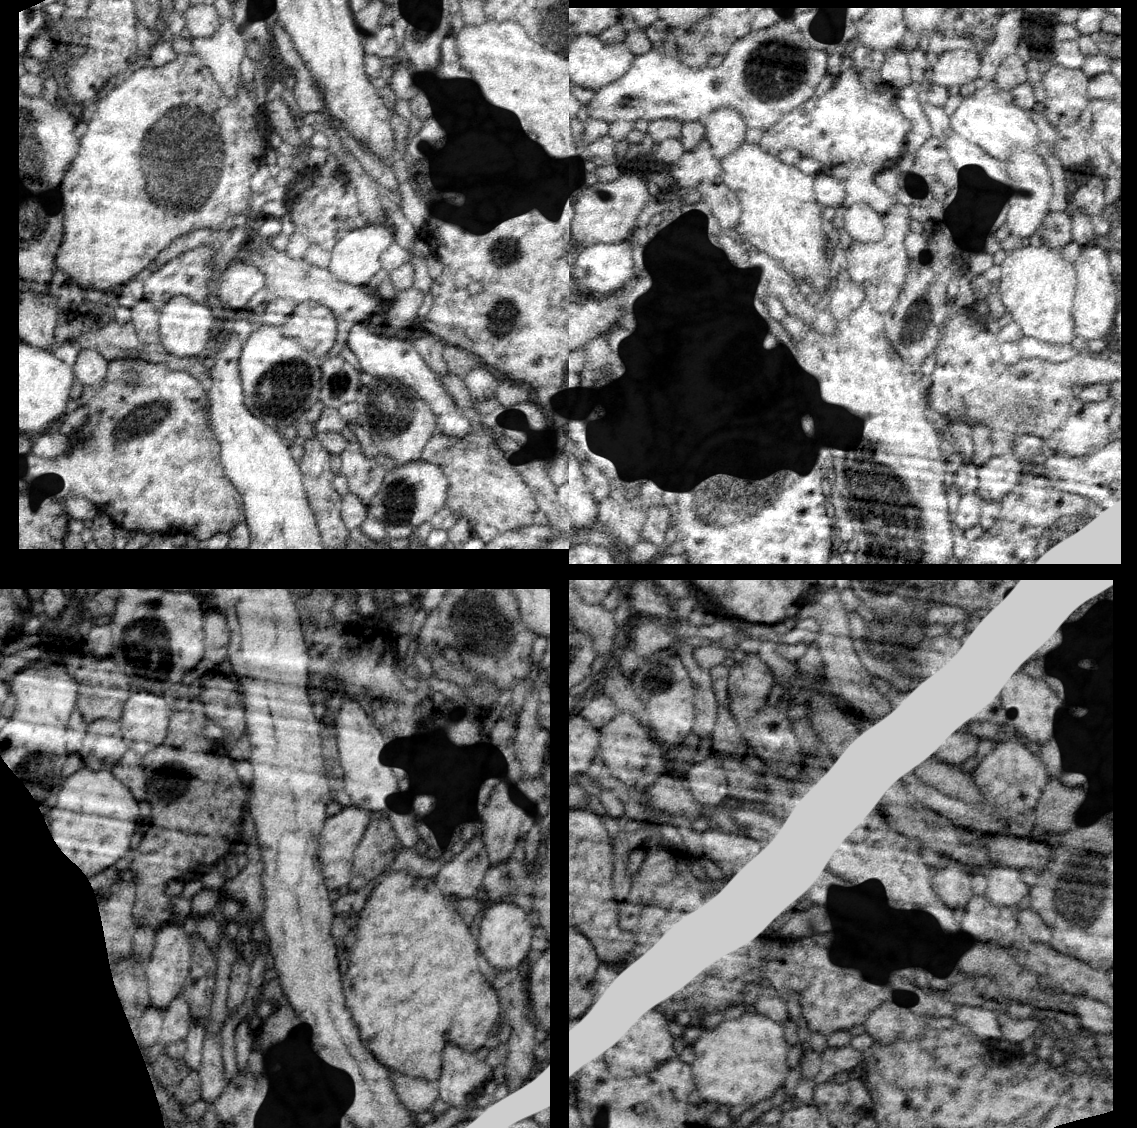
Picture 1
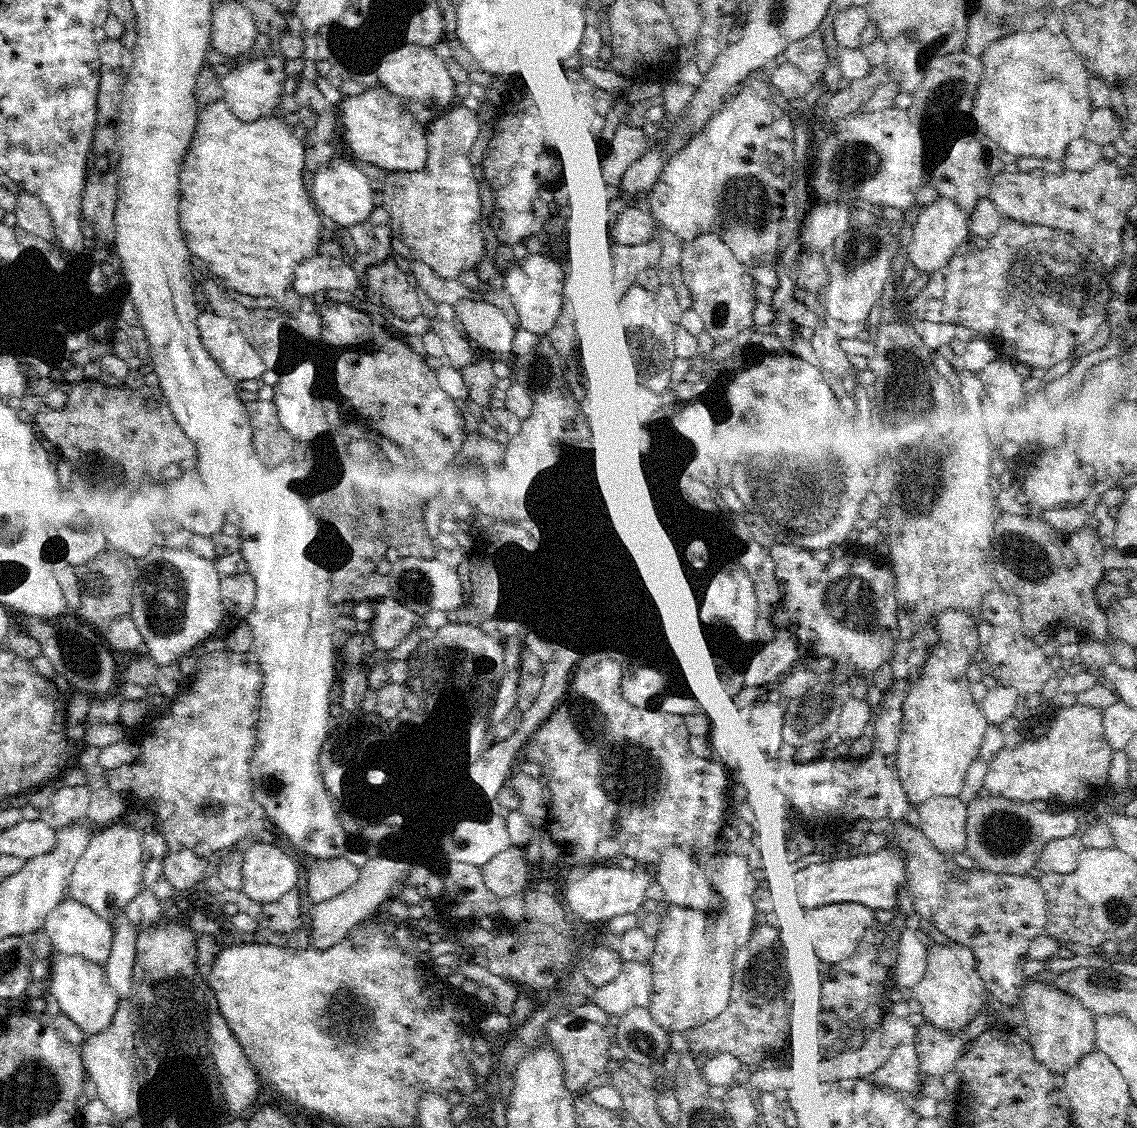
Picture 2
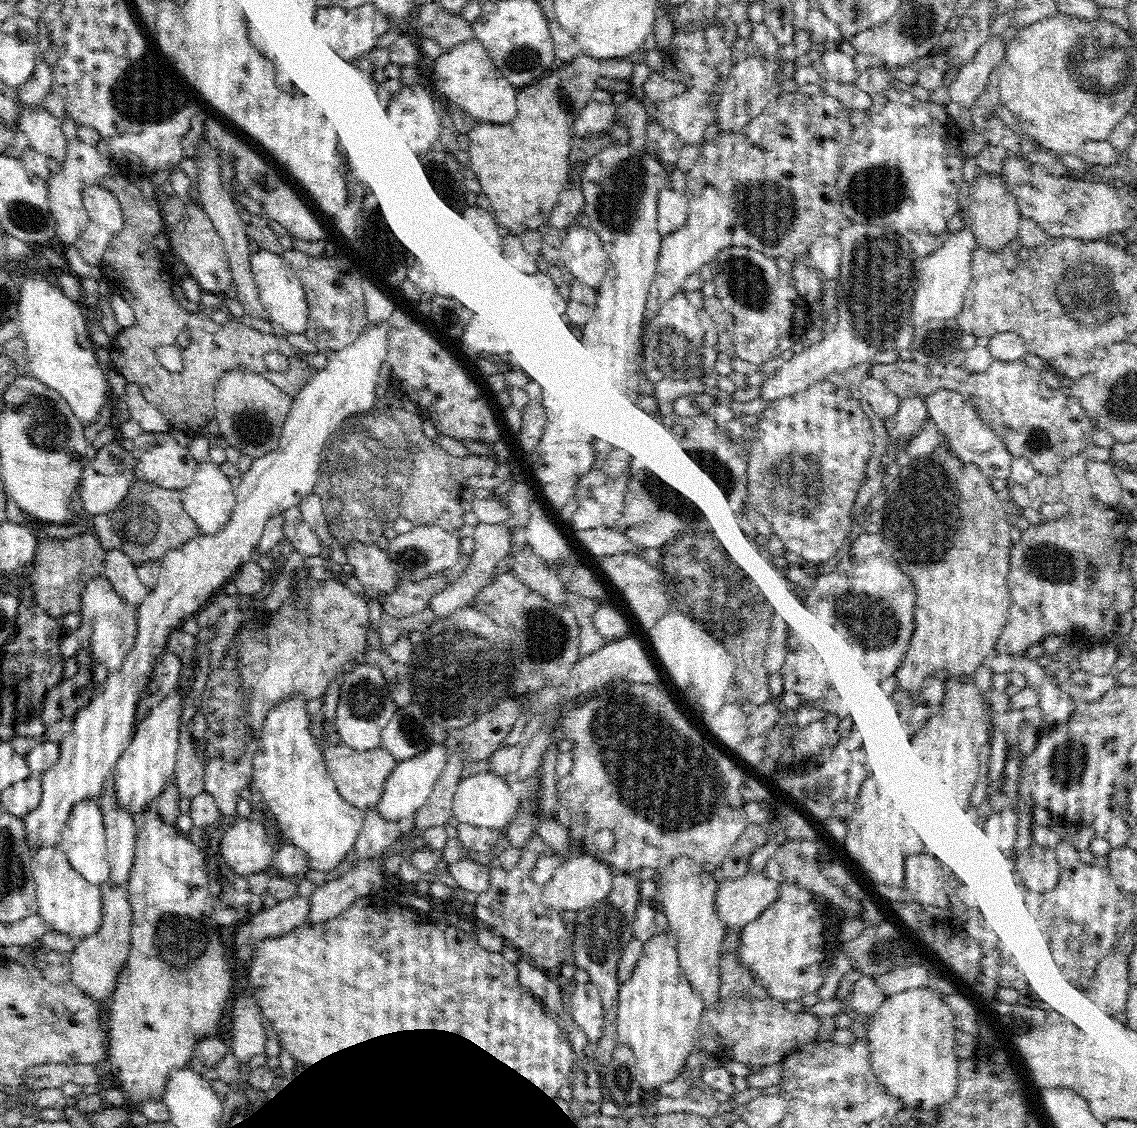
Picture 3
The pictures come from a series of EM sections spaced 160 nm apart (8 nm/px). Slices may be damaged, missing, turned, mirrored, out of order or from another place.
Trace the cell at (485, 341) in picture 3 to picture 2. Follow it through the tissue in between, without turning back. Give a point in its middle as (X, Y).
(487, 324)

